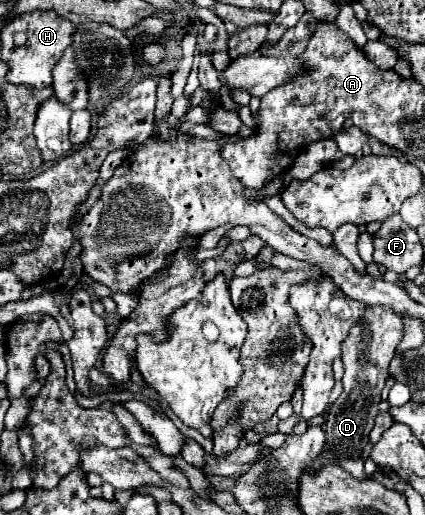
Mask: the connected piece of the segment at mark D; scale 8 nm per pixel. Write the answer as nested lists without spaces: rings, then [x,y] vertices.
[[[367,307],[363,313],[361,323],[353,327],[349,339],[343,343],[343,393],[331,405],[327,421],[325,421],[325,435],[327,435],[327,451],[337,459],[357,459],[361,457],[367,441],[369,431],[373,429],[373,419],[379,413],[381,403],[381,389],[389,377],[389,363],[395,355],[395,347],[401,341],[401,325],[403,319],[391,311],[389,307]]]

